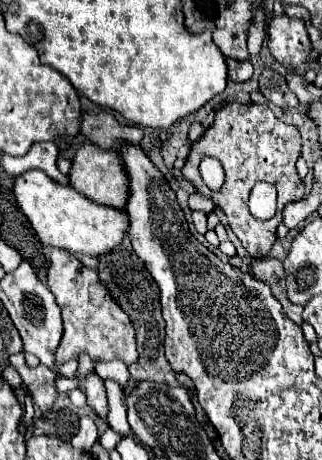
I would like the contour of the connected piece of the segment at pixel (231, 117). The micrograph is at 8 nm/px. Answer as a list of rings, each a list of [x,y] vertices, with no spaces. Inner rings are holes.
[[[227,104],[215,114],[215,124],[203,134],[203,138],[191,146],[191,154],[187,158],[187,164],[183,166],[183,176],[191,180],[197,186],[197,192],[207,196],[215,202],[227,216],[229,228],[235,232],[235,236],[241,240],[245,250],[253,258],[265,258],[275,244],[277,226],[283,222],[283,208],[289,202],[301,200],[305,196],[303,180],[299,178],[295,170],[295,162],[301,156],[301,134],[295,126],[289,126],[281,122],[271,108],[261,104]],[[205,156],[213,156],[221,162],[225,170],[225,184],[219,190],[207,188],[207,184],[201,180],[199,174],[199,162]],[[257,182],[269,182],[277,190],[277,214],[271,220],[255,220],[249,212],[247,200],[249,192]]]

